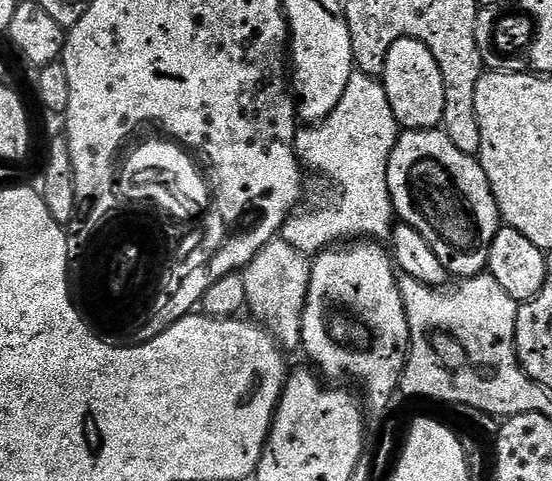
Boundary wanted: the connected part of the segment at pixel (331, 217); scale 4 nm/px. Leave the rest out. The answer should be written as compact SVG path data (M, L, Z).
M355 70L352 71L351 77L349 78L349 86L345 86L345 94L341 94L341 102L337 102L337 106L331 113L320 121L317 125L308 127L309 130L298 129L295 134L295 153L300 163L306 169L313 169L321 172L325 177L329 178L338 188L339 196L337 200L327 203L323 208L319 210L311 210L305 214L292 214L283 223L283 227L280 231L280 237L284 239L289 245L300 253L306 256L315 256L319 252L324 251L327 247L330 247L333 243L342 241L341 238L349 238L348 240L368 240L371 242L383 242L388 239L391 235L393 227L393 209L391 207L391 195L389 194L388 186L388 162L391 157L391 151L396 142L398 142L401 129L399 123L393 118L393 110L389 106L389 98L385 94L382 83L376 77L365 74L364 72Z

